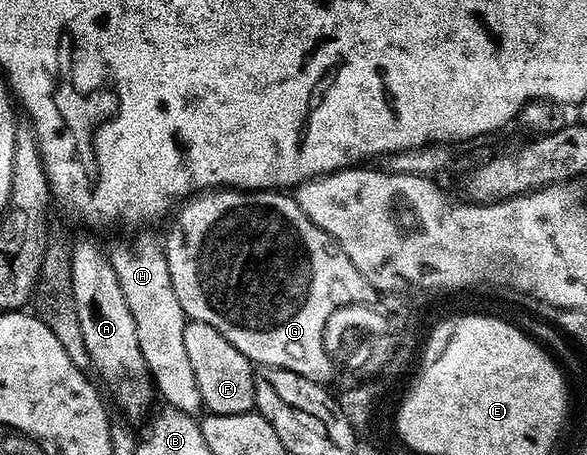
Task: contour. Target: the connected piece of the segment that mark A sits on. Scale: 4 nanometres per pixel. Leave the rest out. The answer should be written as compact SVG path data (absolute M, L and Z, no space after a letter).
M75 241L71 248L71 276L76 316L90 354L90 365L98 369L99 376L106 381L118 405L117 413L131 423L141 423L151 413L150 405L154 398L156 402L156 391L140 352L140 340L136 340L136 320L132 320L132 312L128 312L109 253L94 242Z

